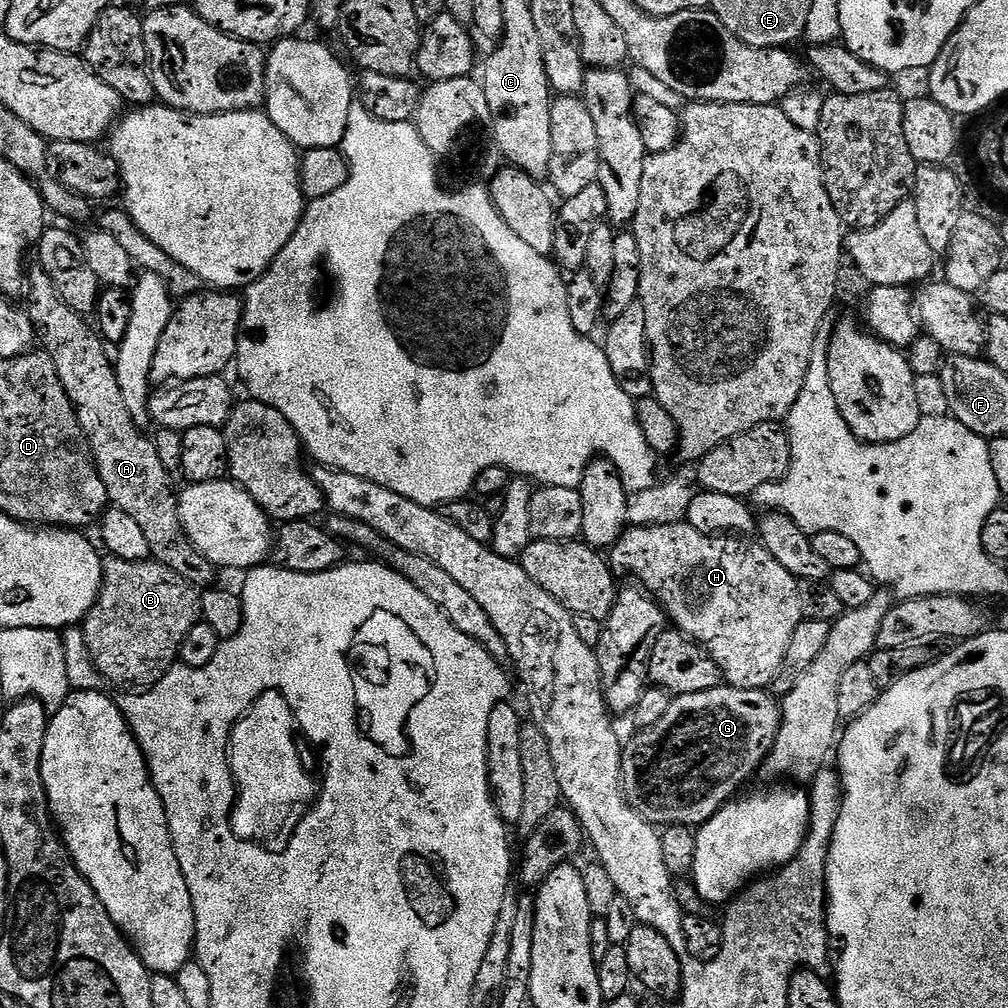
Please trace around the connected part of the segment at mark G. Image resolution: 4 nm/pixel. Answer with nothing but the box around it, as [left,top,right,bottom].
[622,686,782,826]

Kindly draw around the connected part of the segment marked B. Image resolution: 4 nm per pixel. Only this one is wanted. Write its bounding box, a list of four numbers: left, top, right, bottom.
[82,558,200,690]

